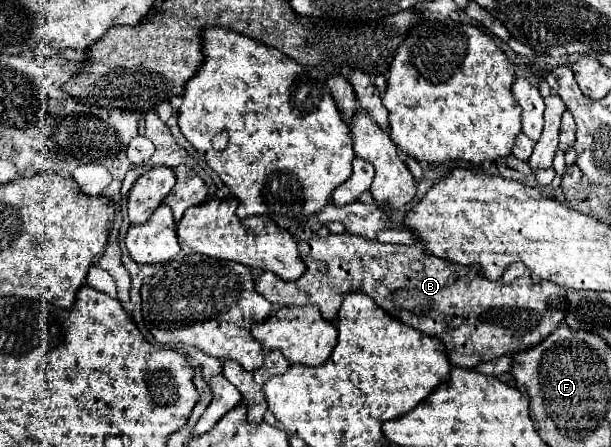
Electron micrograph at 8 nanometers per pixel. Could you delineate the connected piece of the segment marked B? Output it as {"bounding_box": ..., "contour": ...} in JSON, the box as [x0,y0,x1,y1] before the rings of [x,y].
{"bounding_box":[255,233,569,369],"contour":[[[347,233],[299,242],[298,251],[307,265],[305,275],[289,283],[265,271],[255,281],[257,293],[261,293],[273,305],[287,305],[287,307],[317,305],[321,309],[323,319],[333,321],[347,293],[365,291],[375,299],[375,303],[381,309],[385,309],[395,319],[403,321],[405,325],[425,335],[439,337],[447,345],[449,361],[463,363],[455,367],[473,369],[479,363],[487,363],[497,357],[513,355],[529,347],[535,347],[537,343],[545,341],[547,335],[553,333],[569,313],[567,291],[563,287],[557,287],[555,283],[535,283],[531,277],[531,270],[521,262],[509,265],[500,281],[489,281],[483,275],[477,275],[473,267],[461,267],[461,265],[449,263],[415,245],[385,245],[379,241],[371,241],[371,239],[355,237]]]}

